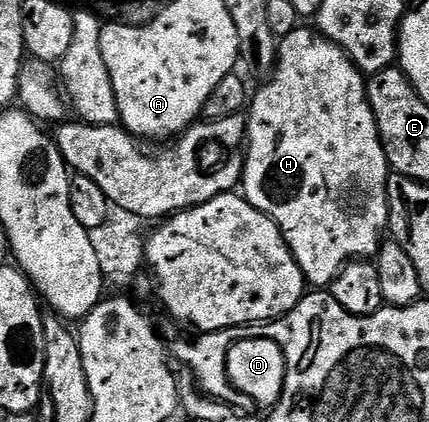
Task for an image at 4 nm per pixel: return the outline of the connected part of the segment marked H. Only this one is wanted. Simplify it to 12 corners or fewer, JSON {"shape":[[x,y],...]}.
{"shape":[[301,25],[251,96],[242,194],[324,289],[388,231],[365,76]]}

